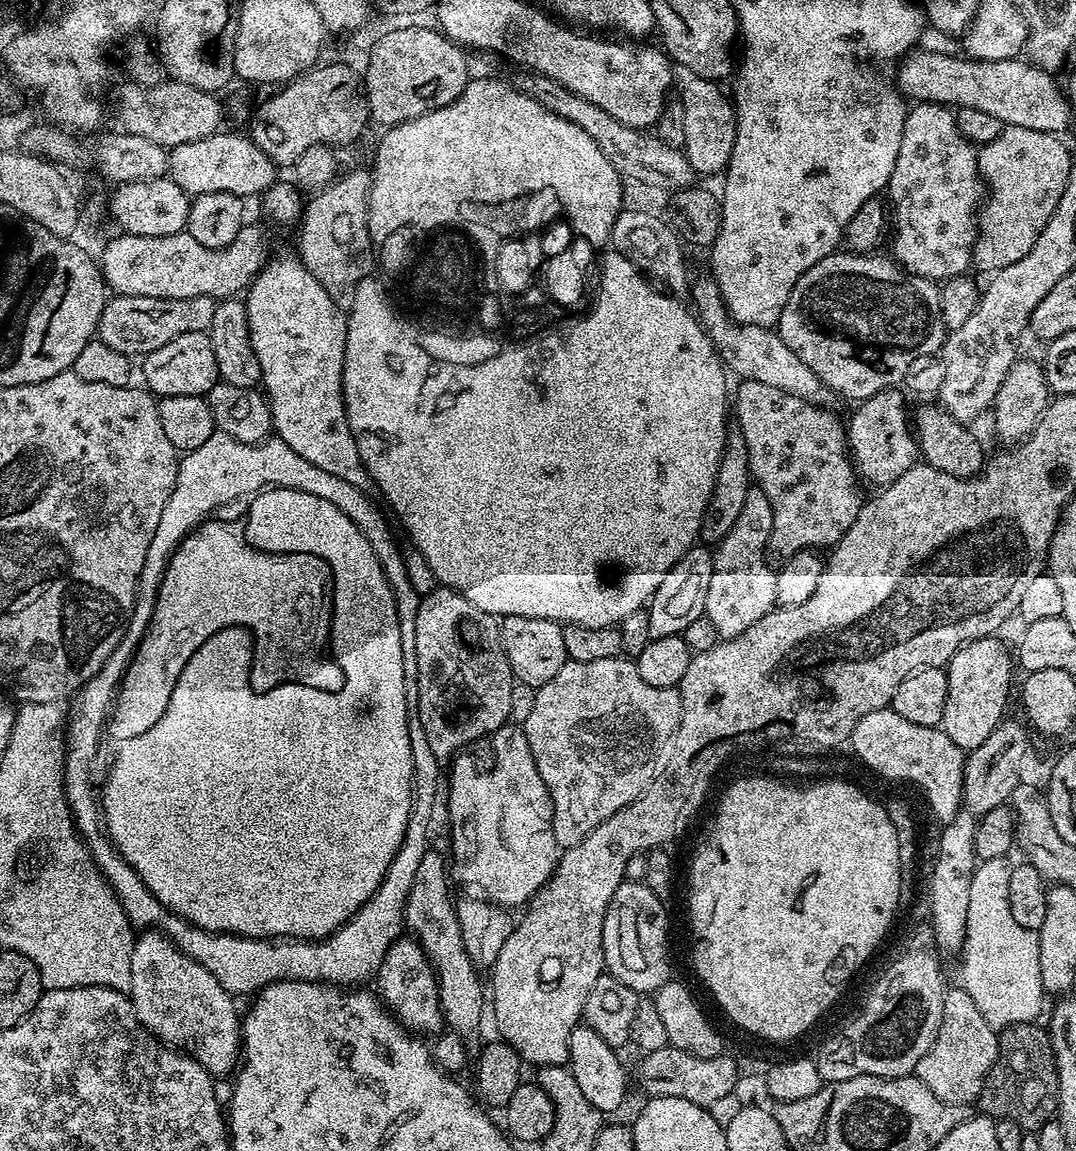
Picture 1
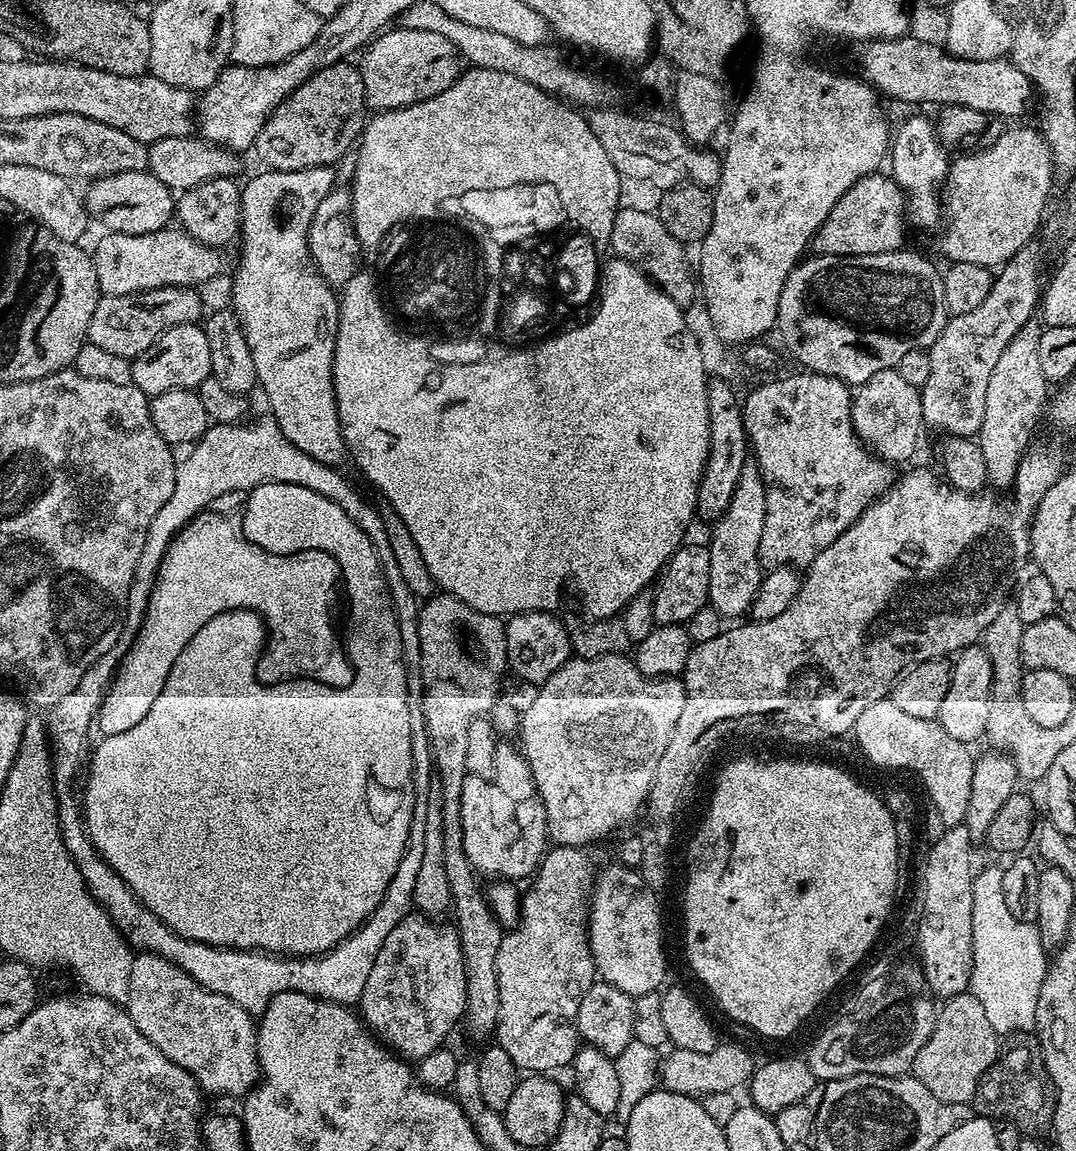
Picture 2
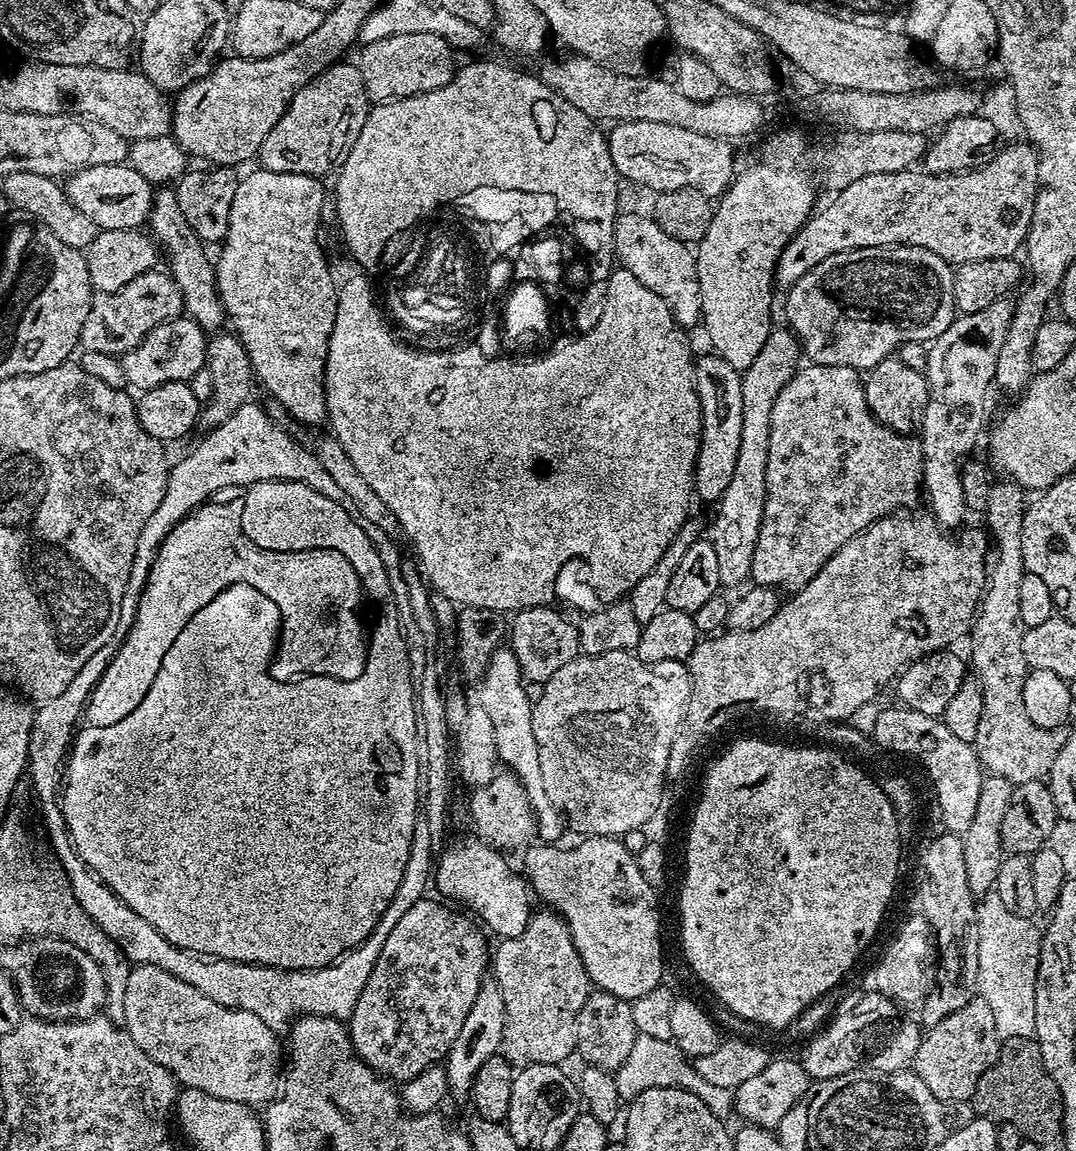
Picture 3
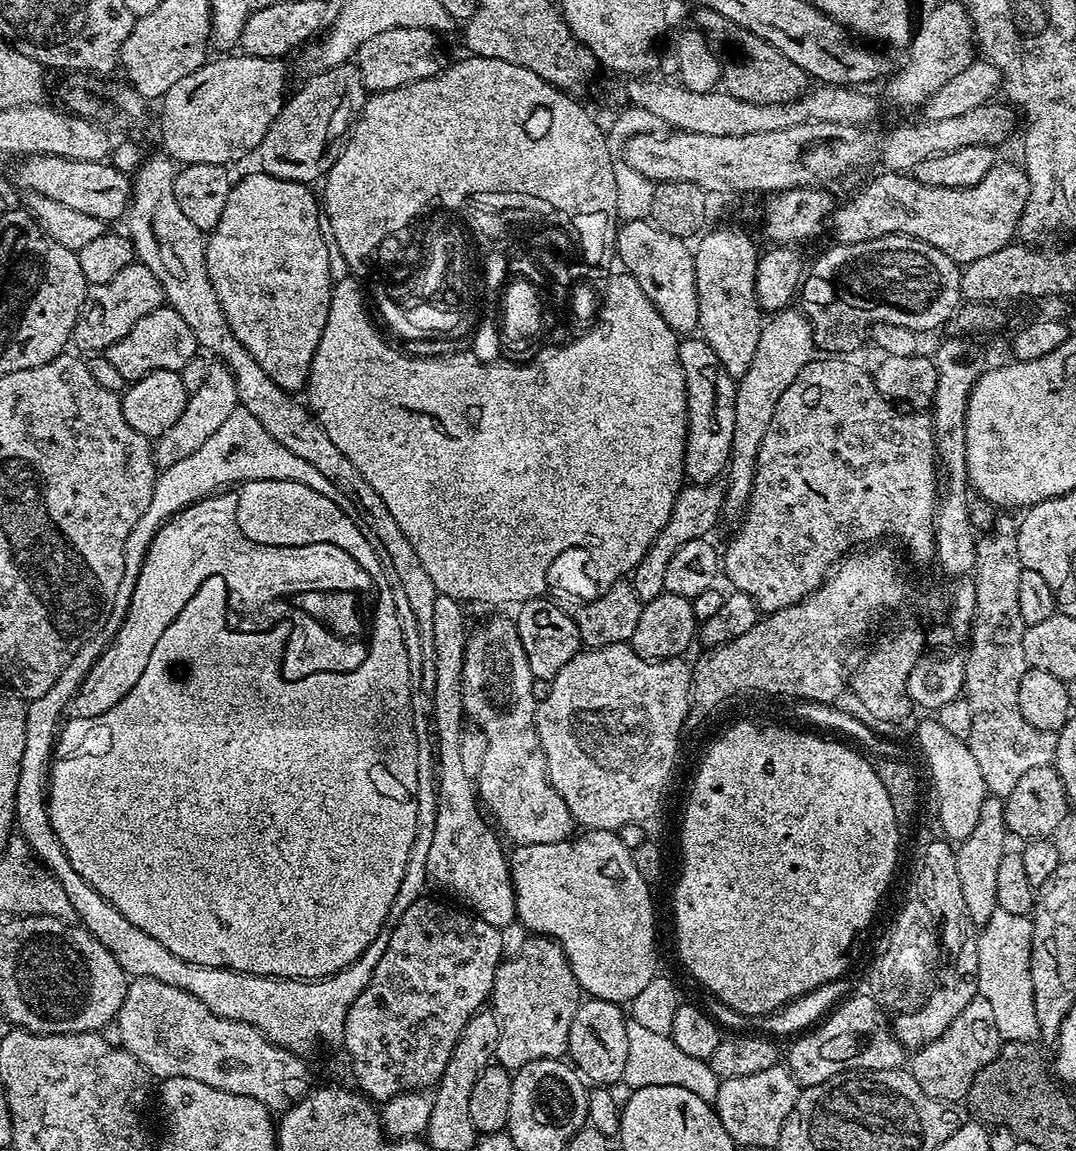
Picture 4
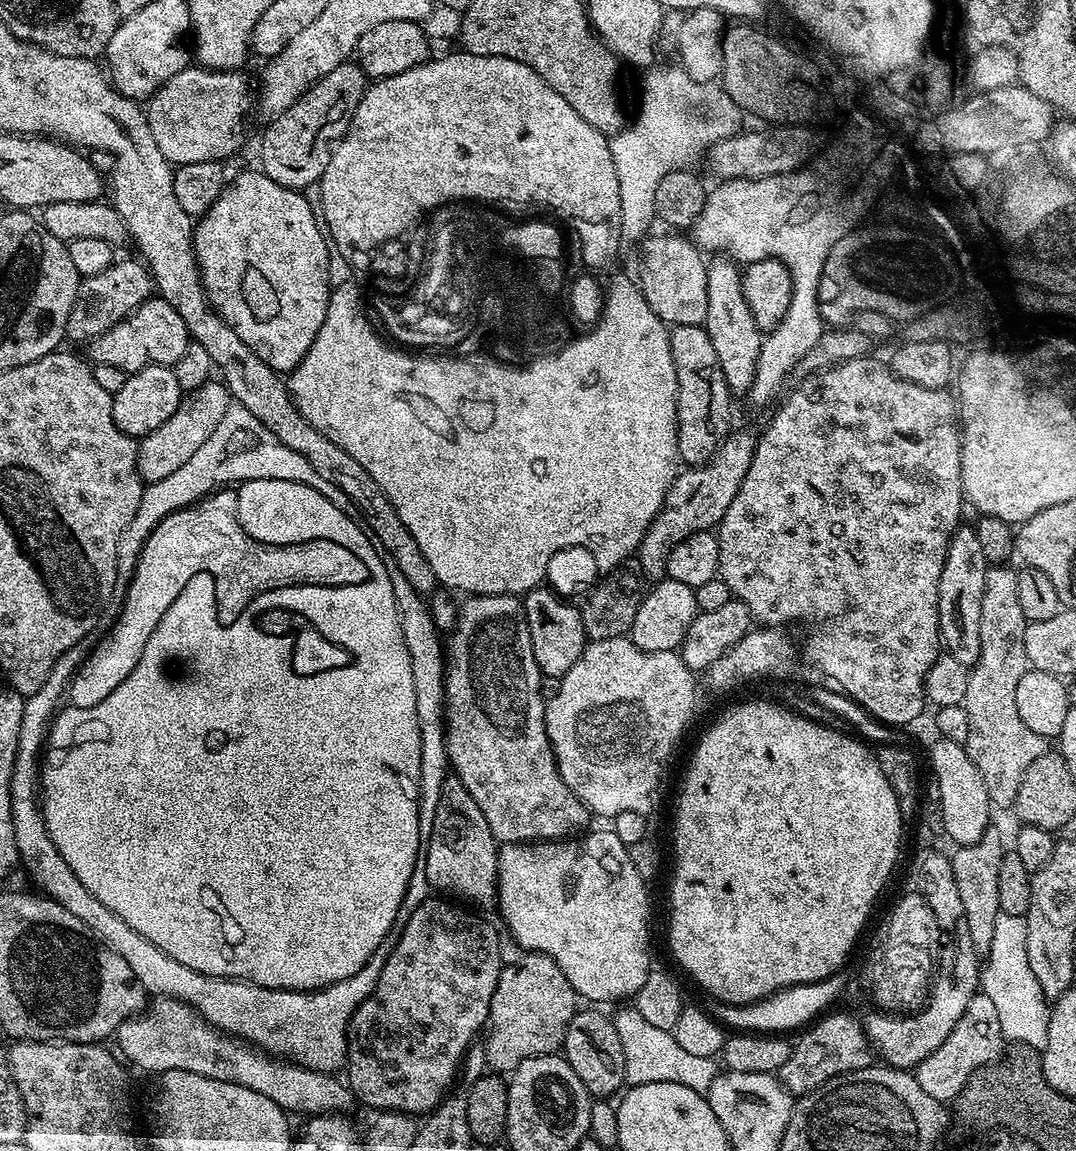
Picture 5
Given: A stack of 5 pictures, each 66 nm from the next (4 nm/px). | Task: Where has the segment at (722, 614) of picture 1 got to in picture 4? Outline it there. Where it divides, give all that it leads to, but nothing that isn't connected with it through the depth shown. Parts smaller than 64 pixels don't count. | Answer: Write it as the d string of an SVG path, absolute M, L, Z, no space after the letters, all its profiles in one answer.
M798 314L798 316L790 317L789 320L780 319L784 318L772 318L765 323L762 334L758 338L758 350L754 350L754 358L750 362L746 374L739 377L736 386L736 417L734 418L732 459L730 467L726 472L728 489L725 490L724 496L722 492L722 512L725 517L727 515L736 516L736 518L743 517L748 506L748 500L752 497L758 450L762 446L762 438L766 438L766 430L772 421L772 415L776 409L778 398L782 398L782 394L786 394L786 390L794 382L794 378L798 378L798 374L802 374L804 367L812 361L818 352L817 342L813 336L812 324L807 316Z

